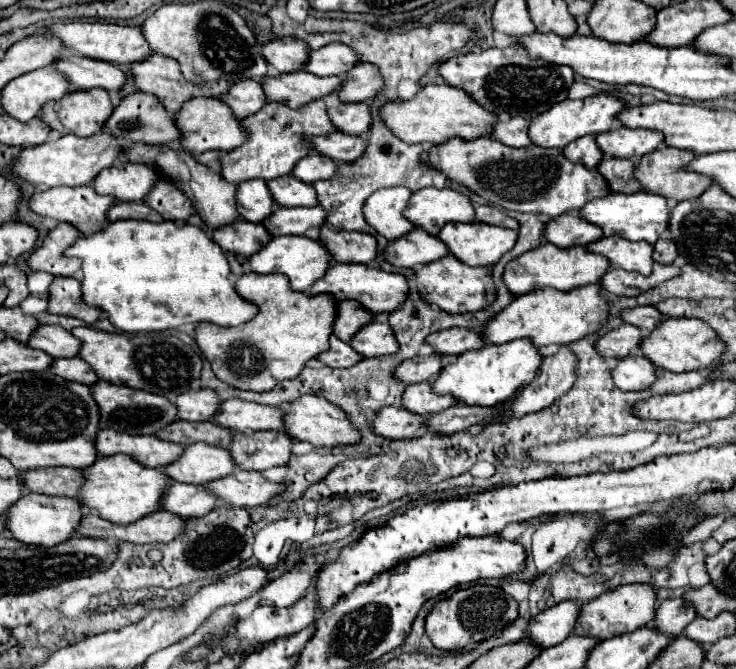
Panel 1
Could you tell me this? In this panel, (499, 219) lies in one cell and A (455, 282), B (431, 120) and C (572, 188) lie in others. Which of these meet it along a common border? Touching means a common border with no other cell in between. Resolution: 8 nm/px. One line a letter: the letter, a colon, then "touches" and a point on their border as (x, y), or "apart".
A: apart
B: apart
C: touches (498, 206)

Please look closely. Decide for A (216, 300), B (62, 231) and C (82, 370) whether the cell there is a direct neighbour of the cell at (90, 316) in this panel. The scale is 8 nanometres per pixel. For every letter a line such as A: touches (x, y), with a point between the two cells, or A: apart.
A: touches (87, 303)
B: touches (64, 276)
C: apart

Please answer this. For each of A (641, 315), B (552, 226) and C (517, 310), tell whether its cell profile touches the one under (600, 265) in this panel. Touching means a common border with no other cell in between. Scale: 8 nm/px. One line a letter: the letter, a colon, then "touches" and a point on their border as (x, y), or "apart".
A: apart
B: touches (562, 247)
C: touches (556, 289)

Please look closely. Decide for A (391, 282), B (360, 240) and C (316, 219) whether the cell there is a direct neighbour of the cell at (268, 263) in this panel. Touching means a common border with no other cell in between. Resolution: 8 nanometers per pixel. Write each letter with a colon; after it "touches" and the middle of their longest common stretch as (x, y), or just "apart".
A: touches (320, 277)
B: touches (326, 249)
C: touches (289, 234)

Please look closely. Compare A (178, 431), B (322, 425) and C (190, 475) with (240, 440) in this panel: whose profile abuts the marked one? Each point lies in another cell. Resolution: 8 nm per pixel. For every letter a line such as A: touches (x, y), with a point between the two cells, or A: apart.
A: touches (230, 441)
B: touches (287, 435)
C: touches (231, 457)

